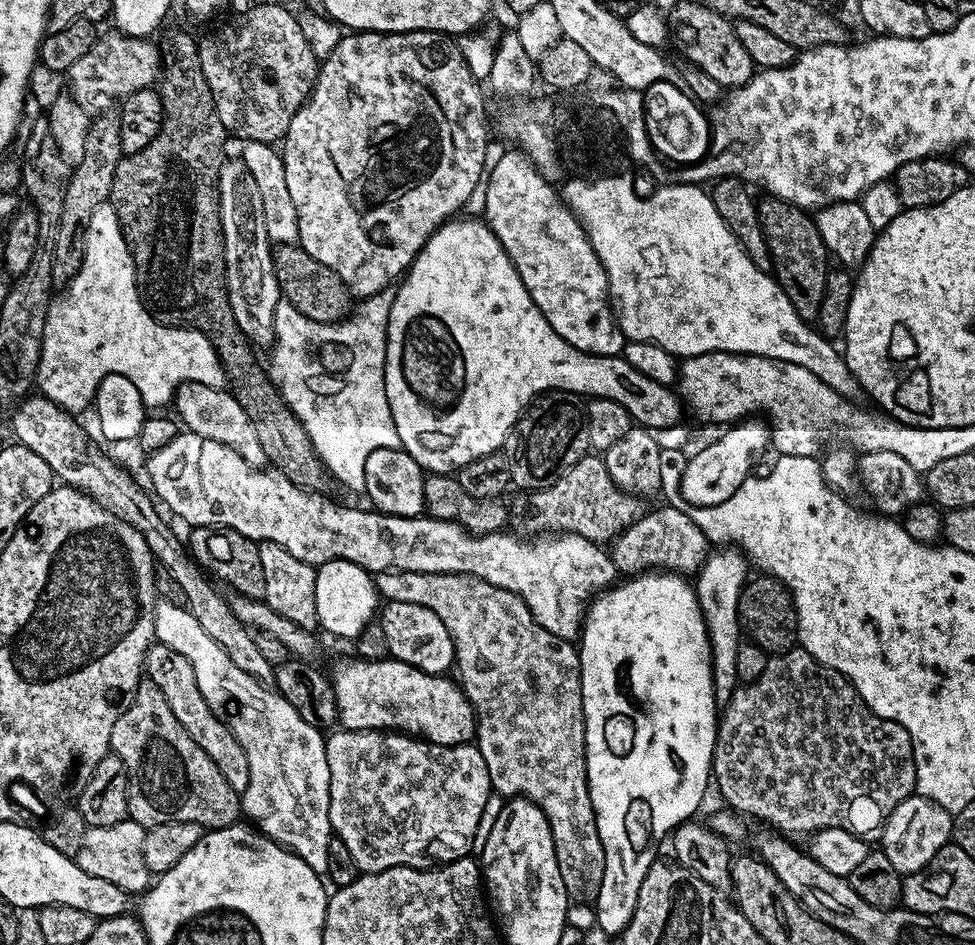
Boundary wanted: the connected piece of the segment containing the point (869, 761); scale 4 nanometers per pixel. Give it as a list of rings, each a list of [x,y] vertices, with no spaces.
[[[793,646],[787,652],[769,655],[766,670],[758,674],[758,678],[749,684],[741,683],[734,690],[728,704],[723,705],[718,716],[716,729],[716,749],[712,751],[712,776],[714,784],[720,788],[760,788],[760,800],[764,804],[792,804],[792,816],[796,820],[812,820],[812,828],[839,828],[841,825],[851,826],[856,830],[868,827],[870,831],[879,833],[887,822],[888,816],[906,797],[913,795],[916,786],[916,763],[910,734],[896,720],[887,720],[875,716],[866,706],[864,699],[854,690],[848,677],[820,664],[809,652],[799,646]]]

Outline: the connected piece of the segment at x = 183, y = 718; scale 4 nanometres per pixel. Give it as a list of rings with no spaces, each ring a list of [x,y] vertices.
[[[159,642],[153,643],[148,649],[148,654],[144,657],[144,666],[147,679],[152,680],[154,686],[158,686],[158,690],[162,690],[166,702],[170,702],[174,718],[182,722],[186,734],[190,734],[190,738],[194,738],[194,742],[198,742],[198,746],[202,746],[202,750],[210,754],[210,762],[214,762],[214,766],[222,770],[222,778],[230,782],[234,791],[243,794],[250,782],[250,762],[246,762],[246,754],[238,738],[232,736],[228,725],[216,717],[210,706],[206,706],[206,698],[202,698],[202,690],[198,690],[194,666],[190,666],[190,662],[182,654],[178,654],[178,650],[170,650],[170,646]]]

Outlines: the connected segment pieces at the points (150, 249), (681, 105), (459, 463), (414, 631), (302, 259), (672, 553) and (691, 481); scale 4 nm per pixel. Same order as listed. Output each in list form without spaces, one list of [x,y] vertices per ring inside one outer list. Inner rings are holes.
[[[172,32],[165,38],[164,44],[162,43],[162,71],[158,77],[158,91],[160,101],[164,107],[162,126],[150,144],[142,150],[138,150],[138,154],[133,156],[121,155],[118,170],[114,174],[110,197],[112,209],[118,214],[118,222],[124,235],[124,241],[132,255],[132,265],[136,267],[136,286],[140,290],[140,299],[144,301],[145,308],[159,324],[167,324],[170,328],[194,328],[196,331],[201,332],[203,336],[207,336],[210,343],[216,348],[220,365],[224,367],[224,379],[230,385],[232,397],[238,402],[238,406],[242,406],[242,410],[246,410],[246,418],[250,418],[254,431],[258,433],[258,442],[262,445],[262,454],[265,461],[275,471],[281,472],[286,478],[290,478],[290,482],[294,486],[304,488],[308,492],[327,493],[329,491],[327,488],[334,484],[333,477],[330,475],[327,466],[320,460],[320,455],[314,450],[312,440],[308,437],[308,431],[304,429],[304,423],[301,422],[298,413],[292,409],[290,404],[285,402],[284,393],[279,392],[276,388],[277,381],[269,376],[267,367],[264,364],[260,365],[260,360],[256,357],[257,349],[253,347],[248,337],[238,326],[238,322],[230,310],[228,288],[224,285],[224,236],[220,230],[220,171],[226,159],[224,143],[230,140],[230,134],[222,126],[222,118],[218,118],[218,110],[214,106],[214,94],[210,94],[210,86],[206,86],[206,74],[202,74],[200,46],[195,35],[192,37],[188,32]]]
[[[659,80],[643,89],[642,96],[647,136],[661,157],[666,156],[682,166],[694,165],[707,157],[711,147],[712,126],[685,89],[677,83]]]
[[[453,218],[440,225],[436,233],[424,244],[424,249],[412,259],[412,265],[408,267],[396,288],[396,297],[390,306],[390,318],[388,319],[388,341],[386,342],[386,366],[384,367],[384,381],[386,382],[386,398],[390,402],[390,410],[394,418],[394,426],[398,430],[400,447],[418,462],[418,466],[425,473],[452,474],[464,468],[470,462],[481,460],[486,454],[501,451],[506,441],[513,435],[516,422],[520,419],[524,409],[536,399],[542,392],[556,390],[561,387],[560,376],[576,376],[575,395],[580,398],[610,398],[610,402],[618,402],[618,406],[626,406],[626,410],[632,415],[637,425],[649,430],[657,428],[675,428],[681,423],[682,401],[675,391],[667,384],[654,382],[654,378],[646,378],[626,362],[623,355],[595,356],[589,352],[578,350],[566,342],[546,322],[542,310],[530,298],[514,262],[502,250],[498,238],[488,229],[487,224],[480,218]]]
[[[390,600],[383,605],[378,622],[382,630],[386,630],[386,646],[391,659],[401,660],[426,674],[435,676],[445,675],[449,671],[447,668],[451,669],[455,665],[456,647],[450,638],[450,630],[442,626],[442,618],[438,618],[434,610],[418,606],[414,602]]]
[[[281,244],[273,251],[272,261],[281,297],[290,301],[306,318],[323,324],[336,324],[353,311],[354,297],[342,278],[338,278],[330,266],[322,266],[318,258],[310,258],[304,248],[296,244]]]
[[[680,508],[645,511],[643,516],[638,517],[630,527],[622,530],[622,534],[618,534],[611,541],[610,555],[617,573],[643,574],[663,570],[677,574],[695,574],[700,571],[710,555],[710,545],[706,534],[702,534],[702,530],[698,530],[698,526],[694,526],[694,522],[688,517],[687,511]]]
[[[749,418],[737,422],[727,429],[721,440],[700,448],[688,460],[684,473],[680,476],[680,492],[684,495],[685,505],[701,508],[702,506],[718,506],[742,486],[747,476],[753,475],[752,455],[755,452],[769,451],[770,428],[763,419]]]

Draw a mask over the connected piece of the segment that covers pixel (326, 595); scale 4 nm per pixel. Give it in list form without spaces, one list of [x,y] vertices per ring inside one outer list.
[[[331,560],[316,568],[314,582],[314,606],[316,623],[332,636],[341,636],[348,642],[355,641],[357,634],[368,624],[373,623],[382,597],[376,590],[373,573],[362,566],[345,560]]]

